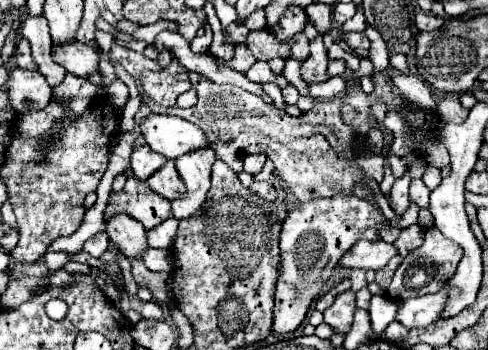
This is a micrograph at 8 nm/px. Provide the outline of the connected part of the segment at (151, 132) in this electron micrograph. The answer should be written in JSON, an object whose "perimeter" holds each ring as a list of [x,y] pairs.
{"perimeter":[[[150,114],[142,122],[142,134],[148,146],[168,160],[176,160],[188,152],[208,146],[204,130],[174,116]]]}

